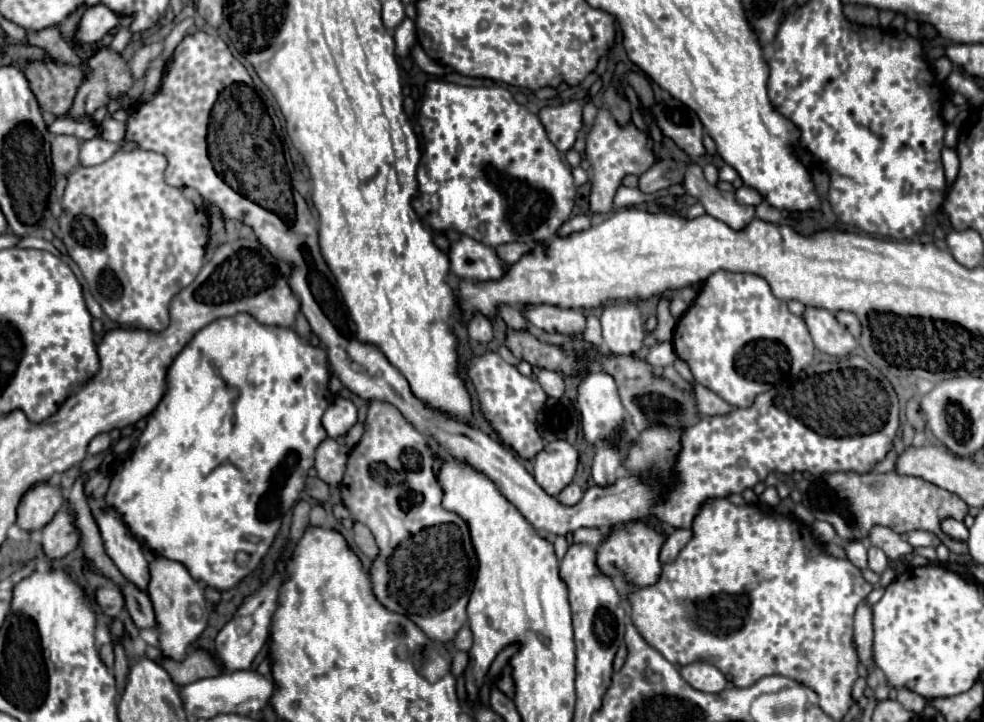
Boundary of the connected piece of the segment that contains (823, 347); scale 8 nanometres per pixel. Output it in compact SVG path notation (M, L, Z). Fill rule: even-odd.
M807 307L803 319L809 327L815 347L821 353L827 353L831 357L847 357L847 355L851 355L853 349L859 347L857 339L843 325L837 323L837 319L831 311Z

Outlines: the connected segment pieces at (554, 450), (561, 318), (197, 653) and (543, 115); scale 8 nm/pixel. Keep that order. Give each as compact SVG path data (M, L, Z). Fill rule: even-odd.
M567 441L547 443L533 459L533 477L545 493L557 497L565 485L575 477L577 449Z
M523 305L523 317L537 329L547 333L581 333L585 329L585 315L575 309L561 309L555 305Z
M149 647L147 657L157 661L173 677L175 685L179 685L179 687L195 683L199 679L221 675L221 669L213 661L213 657L203 649L193 649L187 653L187 657L183 661L175 661L175 659L165 657L159 647Z
M568 101L556 106L546 106L539 111L539 119L545 125L549 139L559 151L569 151L581 129L583 101Z

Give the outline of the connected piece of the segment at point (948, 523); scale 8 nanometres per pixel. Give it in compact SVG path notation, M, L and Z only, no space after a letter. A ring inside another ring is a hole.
M943 519L941 521L941 531L953 539L961 539L961 541L967 541L967 527L961 523L961 521L953 521L953 519Z

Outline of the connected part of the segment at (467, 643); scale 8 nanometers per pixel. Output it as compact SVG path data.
M463 625L457 633L457 637L453 639L453 647L457 651L469 651L471 649L471 643L473 643L473 637L471 637L471 629L469 625Z

